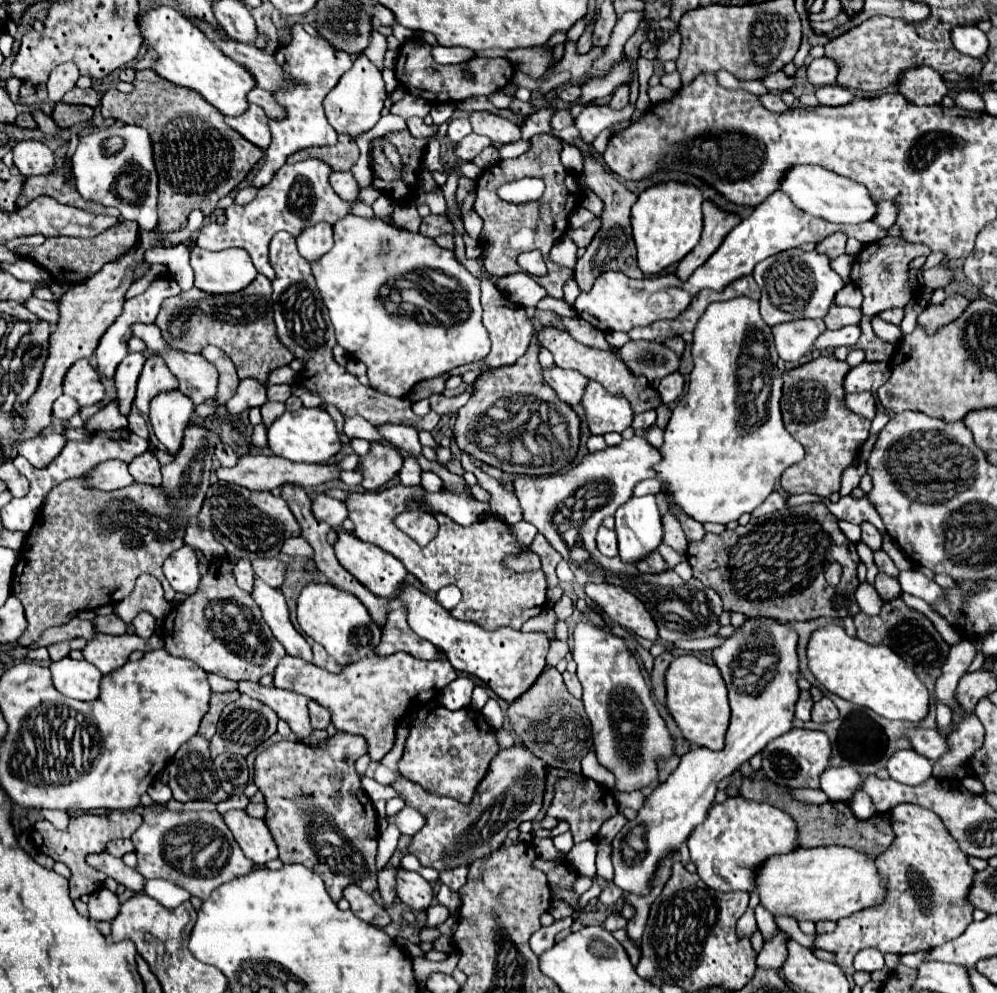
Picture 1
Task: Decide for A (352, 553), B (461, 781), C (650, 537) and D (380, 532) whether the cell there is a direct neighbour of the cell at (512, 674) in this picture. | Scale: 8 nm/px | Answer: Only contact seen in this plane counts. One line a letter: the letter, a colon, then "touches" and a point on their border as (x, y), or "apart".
A: touches (398, 588)
B: apart
C: apart
D: touches (482, 625)

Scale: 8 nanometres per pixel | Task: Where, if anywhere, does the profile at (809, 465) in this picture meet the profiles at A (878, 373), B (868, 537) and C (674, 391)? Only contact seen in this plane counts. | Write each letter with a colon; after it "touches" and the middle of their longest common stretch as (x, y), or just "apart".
A: touches (843, 380)
B: apart
C: apart

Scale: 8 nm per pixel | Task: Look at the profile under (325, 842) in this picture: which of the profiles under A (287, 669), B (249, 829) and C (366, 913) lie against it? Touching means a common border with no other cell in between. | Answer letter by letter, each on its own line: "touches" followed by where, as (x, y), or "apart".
A: touches (357, 734)
B: touches (272, 836)
C: touches (358, 887)

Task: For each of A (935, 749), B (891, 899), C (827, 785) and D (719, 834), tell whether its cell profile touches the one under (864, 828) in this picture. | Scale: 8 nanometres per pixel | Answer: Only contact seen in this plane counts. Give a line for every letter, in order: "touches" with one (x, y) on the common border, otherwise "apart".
A: apart
B: touches (893, 835)
C: touches (837, 800)
D: touches (780, 809)

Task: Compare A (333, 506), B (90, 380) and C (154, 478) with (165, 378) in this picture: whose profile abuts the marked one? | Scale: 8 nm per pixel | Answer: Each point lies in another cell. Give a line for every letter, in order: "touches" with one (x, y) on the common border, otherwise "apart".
A: apart
B: apart
C: apart

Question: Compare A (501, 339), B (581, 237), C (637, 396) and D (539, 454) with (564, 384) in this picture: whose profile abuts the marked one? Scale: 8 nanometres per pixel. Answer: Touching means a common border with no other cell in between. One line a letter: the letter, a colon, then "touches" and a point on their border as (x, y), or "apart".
A: apart
B: apart
C: touches (571, 369)
D: touches (553, 389)

